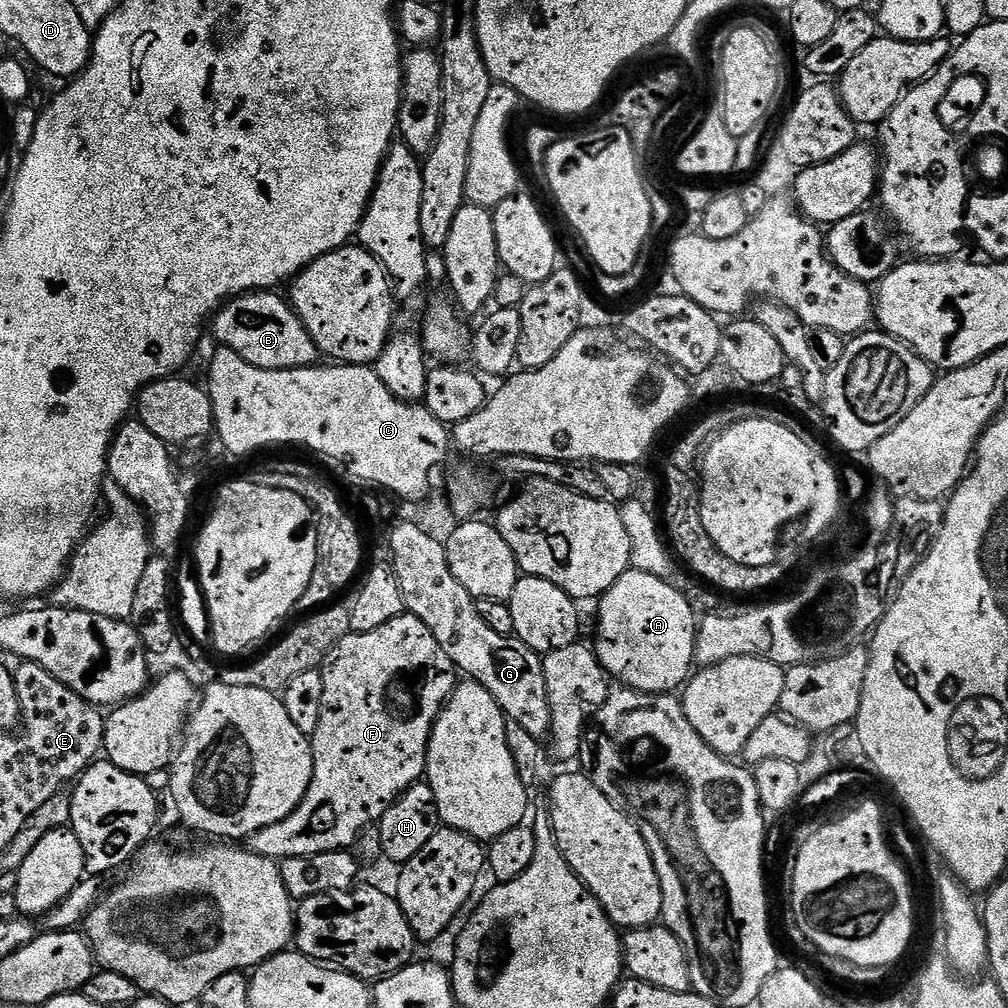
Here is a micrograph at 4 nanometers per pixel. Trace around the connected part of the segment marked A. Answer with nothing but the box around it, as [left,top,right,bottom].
[594,570,698,694]

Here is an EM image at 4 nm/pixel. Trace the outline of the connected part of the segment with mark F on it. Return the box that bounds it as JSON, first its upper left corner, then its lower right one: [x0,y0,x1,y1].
[246,614,458,862]

